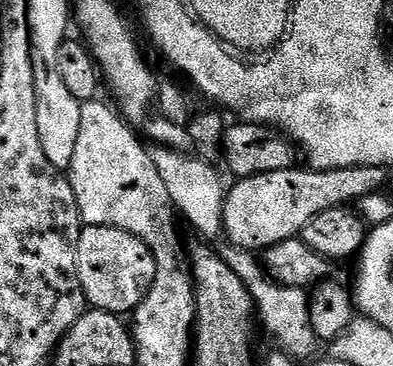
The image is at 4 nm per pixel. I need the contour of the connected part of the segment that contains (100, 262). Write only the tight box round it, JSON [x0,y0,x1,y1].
[76,226,156,314]

